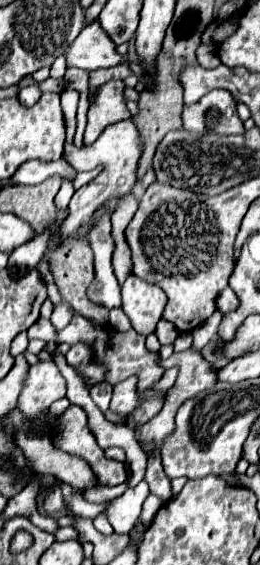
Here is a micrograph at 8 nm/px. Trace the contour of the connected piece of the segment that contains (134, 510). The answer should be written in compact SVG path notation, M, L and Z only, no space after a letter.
M141 481L137 487L129 487L121 497L107 503L103 515L113 525L115 533L129 533L141 515L143 501L149 495L147 481Z

